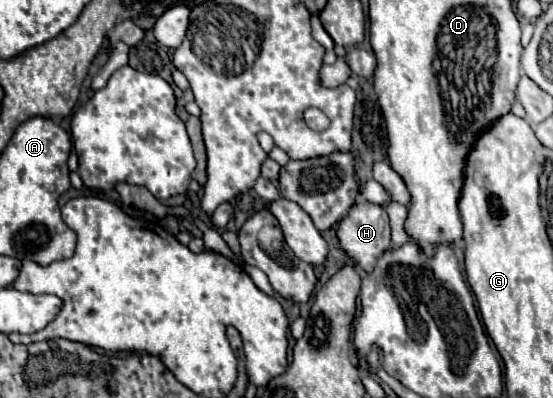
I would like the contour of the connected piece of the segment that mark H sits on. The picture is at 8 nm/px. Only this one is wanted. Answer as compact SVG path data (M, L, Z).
M356 203L348 215L338 223L338 239L342 249L354 257L356 265L364 271L372 271L376 265L376 259L388 249L390 245L390 227L388 227L388 213L384 207L374 203Z

